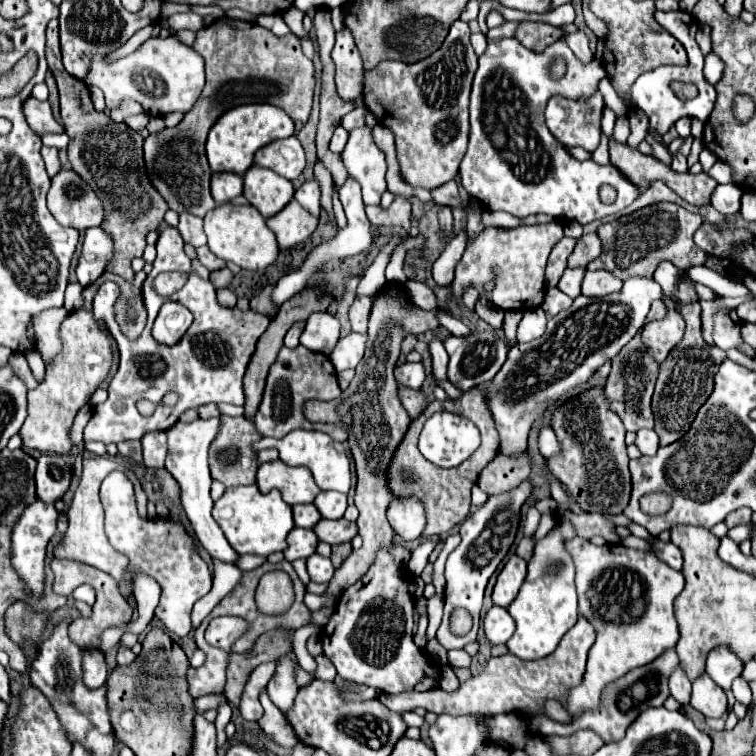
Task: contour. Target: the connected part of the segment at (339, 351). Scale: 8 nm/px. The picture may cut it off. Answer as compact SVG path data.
M349 333L347 337L339 339L335 351L329 355L335 369L337 371L355 369L357 363L363 359L365 341L367 341L367 335L359 335L359 333Z

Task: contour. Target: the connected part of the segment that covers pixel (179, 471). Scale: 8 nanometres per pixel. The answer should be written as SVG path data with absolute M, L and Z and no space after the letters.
M197 419L193 423L181 423L181 421L175 423L175 427L167 429L169 457L167 457L165 469L173 475L173 479L177 481L177 485L181 489L181 501L183 501L185 513L195 529L197 541L201 541L201 545L209 551L211 557L217 557L227 563L235 563L235 559L237 559L235 549L229 545L223 531L219 531L217 521L211 517L213 501L209 495L211 475L209 475L207 451L209 451L209 445L217 433L219 433L219 419Z

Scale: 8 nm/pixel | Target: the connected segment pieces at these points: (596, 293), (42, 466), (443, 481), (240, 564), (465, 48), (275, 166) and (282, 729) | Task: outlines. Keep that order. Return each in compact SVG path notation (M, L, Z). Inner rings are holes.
M587 271L583 281L583 295L587 297L603 297L609 293L615 293L621 289L621 281L615 275L609 275L609 271Z
M55 453L41 455L37 459L35 485L37 485L37 497L41 497L43 501L63 499L63 495L71 485L71 473L67 461Z
M479 387L463 393L459 399L455 401L431 401L423 415L419 415L419 419L413 419L407 431L407 437L403 437L403 441L399 443L399 447L395 449L395 455L391 457L389 469L387 469L387 487L391 487L391 493L395 497L409 497L415 495L425 511L427 511L427 527L425 533L421 537L431 537L431 535L441 535L447 533L449 529L453 529L455 525L463 523L469 515L469 507L471 507L471 487L477 483L479 471L491 463L491 459L497 457L499 451L499 433L495 429L495 421L493 415L487 407L487 399L483 395L483 391ZM435 411L453 411L453 413L463 413L467 419L471 419L479 431L481 431L481 447L467 459L463 461L459 467L455 469L441 469L437 465L433 465L431 461L427 461L419 449L417 449L417 437L421 433L423 423L429 419L429 415L433 415Z
M239 555L236 566L243 571L250 571L261 566L267 561L266 557L257 555Z
M453 23L441 49L419 63L383 61L371 71L363 69L363 101L365 107L375 115L377 123L387 127L395 135L397 159L401 175L411 187L435 189L457 177L459 163L467 151L469 137L469 91L473 73L477 69L477 55L469 43L467 23Z
M291 135L287 139L273 141L263 149L259 149L255 153L255 163L259 163L259 167L271 169L277 175L293 181L305 169L305 153L299 139Z
M261 693L261 705L263 705L263 717L259 719L259 727L263 733L281 747L295 747L299 739L295 739L295 731L291 731L291 725L287 725L285 715L271 703L267 693Z

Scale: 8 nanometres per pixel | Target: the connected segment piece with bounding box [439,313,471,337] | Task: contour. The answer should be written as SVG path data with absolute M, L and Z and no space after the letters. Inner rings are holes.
M441 313L441 315L439 315L439 321L441 321L441 325L443 325L451 335L459 335L459 337L463 337L463 335L471 335L469 327L467 327L463 321L459 321L459 319L451 317L451 315Z

